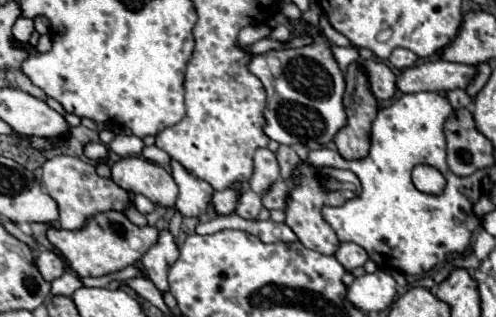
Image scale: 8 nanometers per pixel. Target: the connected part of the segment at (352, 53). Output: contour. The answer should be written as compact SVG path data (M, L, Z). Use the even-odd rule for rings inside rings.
M334 43L330 45L330 51L332 51L332 55L334 55L334 59L336 59L336 63L338 63L338 67L342 69L342 71L346 71L346 67L350 65L350 63L354 63L354 61L358 61L358 51L350 45L350 47L336 47Z

